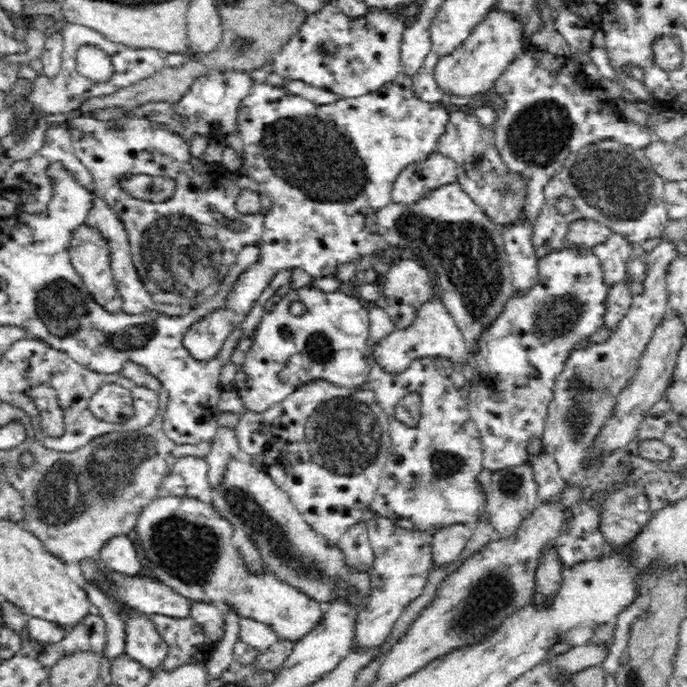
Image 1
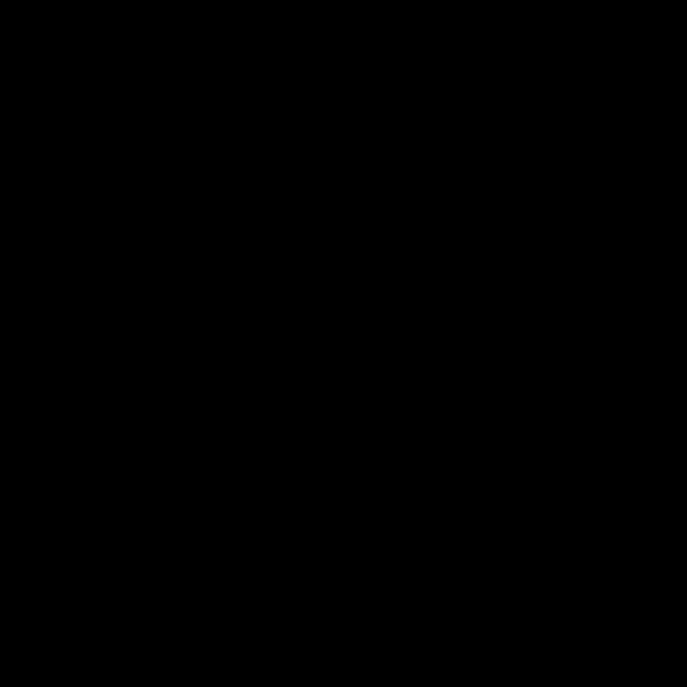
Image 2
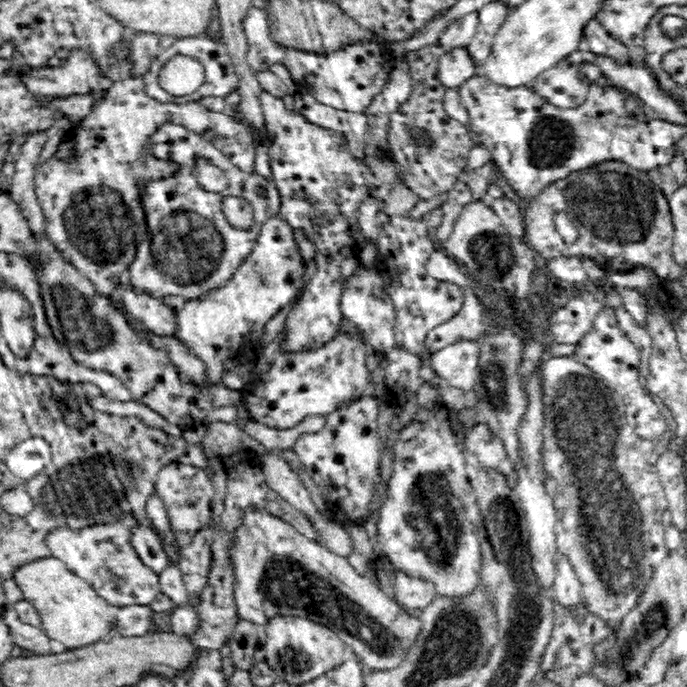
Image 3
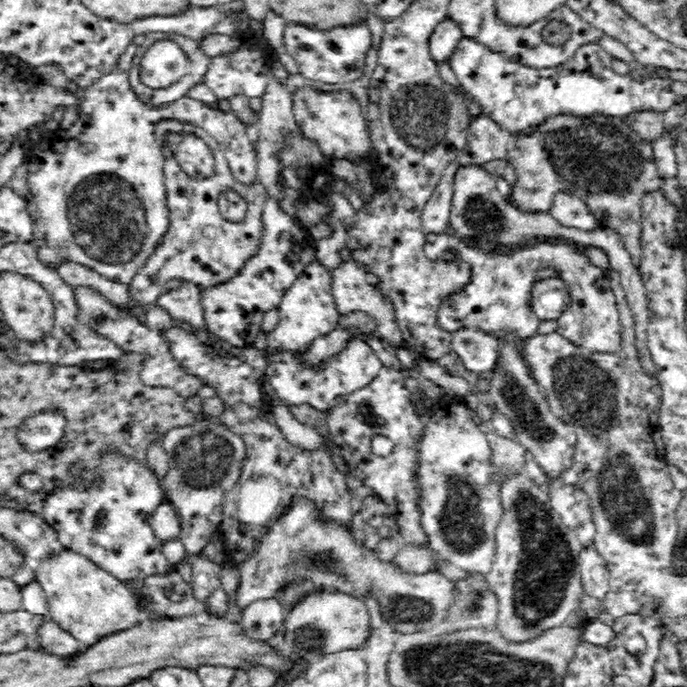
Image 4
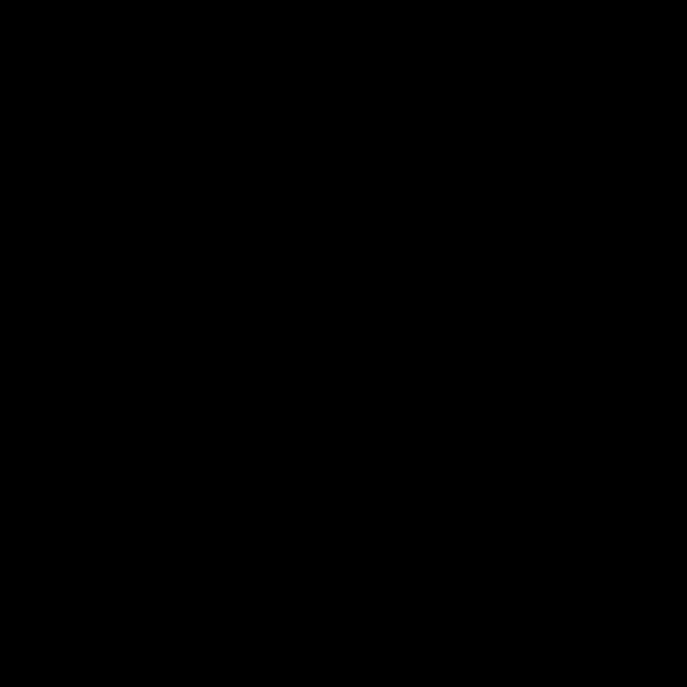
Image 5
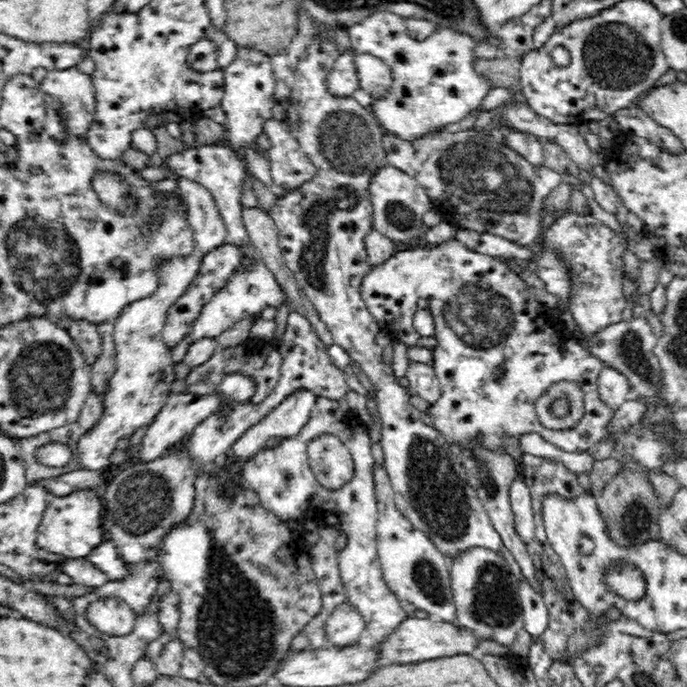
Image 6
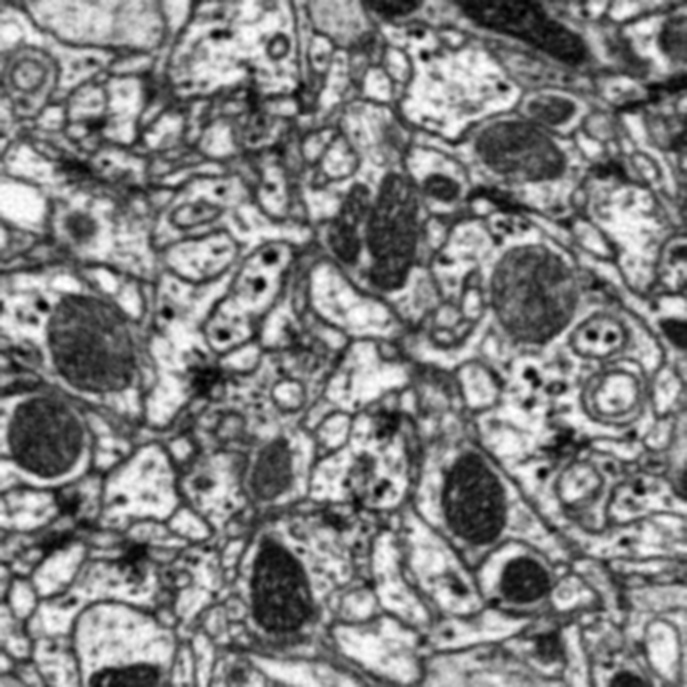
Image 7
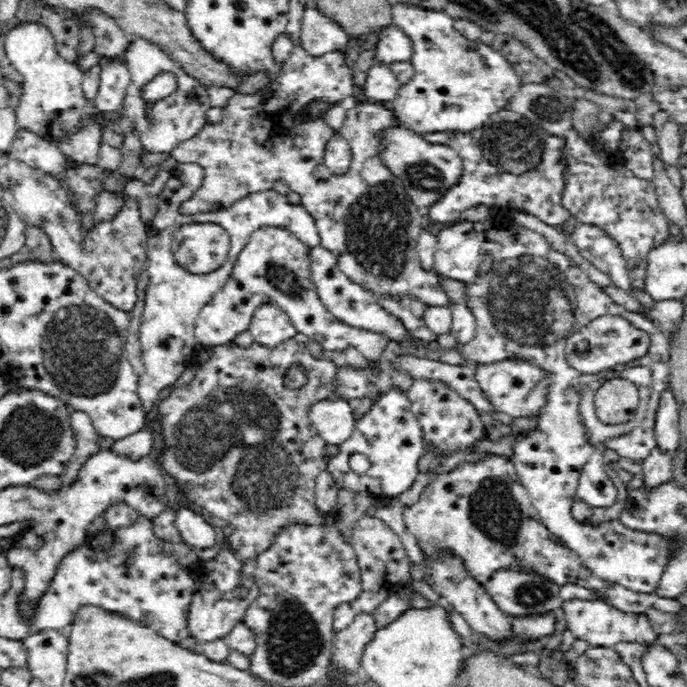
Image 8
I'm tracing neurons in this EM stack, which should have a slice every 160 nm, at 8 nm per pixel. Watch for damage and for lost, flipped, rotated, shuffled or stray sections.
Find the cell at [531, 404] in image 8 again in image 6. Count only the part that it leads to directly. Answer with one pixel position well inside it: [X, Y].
[421, 379]

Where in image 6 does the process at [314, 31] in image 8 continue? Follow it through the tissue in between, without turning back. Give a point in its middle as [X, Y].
[249, 82]

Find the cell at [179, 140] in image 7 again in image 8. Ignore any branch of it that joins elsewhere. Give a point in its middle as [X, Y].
[235, 19]

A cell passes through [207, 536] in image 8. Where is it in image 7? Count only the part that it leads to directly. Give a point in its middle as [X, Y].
[183, 522]

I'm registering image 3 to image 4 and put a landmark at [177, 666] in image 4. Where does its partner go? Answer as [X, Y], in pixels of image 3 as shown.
[163, 684]

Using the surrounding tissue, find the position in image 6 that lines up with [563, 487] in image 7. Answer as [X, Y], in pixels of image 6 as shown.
[518, 501]

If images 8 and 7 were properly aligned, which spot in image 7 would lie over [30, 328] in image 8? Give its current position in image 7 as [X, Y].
[33, 322]

